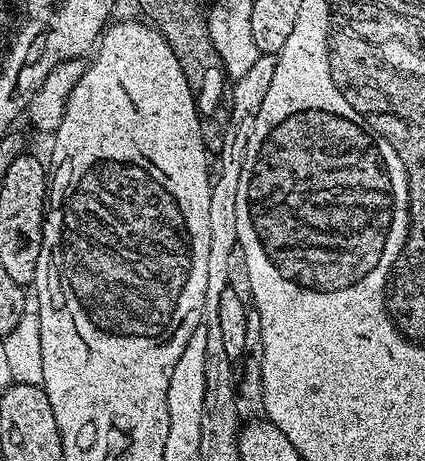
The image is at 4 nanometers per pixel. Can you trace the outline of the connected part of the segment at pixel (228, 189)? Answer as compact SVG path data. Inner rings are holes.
M259 55L251 70L237 78L228 93L230 98L228 135L224 135L224 147L220 151L222 166L216 169L208 199L208 291L204 295L202 318L196 327L197 333L206 333L206 337L210 337L210 367L232 367L232 362L224 352L224 343L220 340L220 295L228 288L226 284L228 255L232 255L232 251L238 248L236 183L240 183L240 167L244 167L244 151L248 147L252 127L256 127L256 115L260 115L264 95L268 95L268 87L272 84L272 74L276 72L277 62L277 56Z

